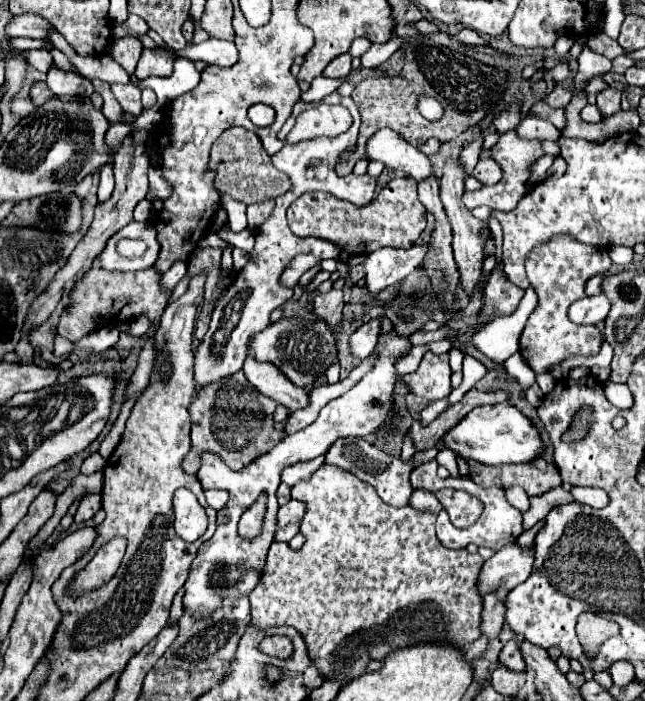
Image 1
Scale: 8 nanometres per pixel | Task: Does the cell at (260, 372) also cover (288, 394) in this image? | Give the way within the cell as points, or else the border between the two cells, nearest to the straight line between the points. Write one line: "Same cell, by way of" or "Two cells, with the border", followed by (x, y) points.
Same cell, by way of (276, 382)

